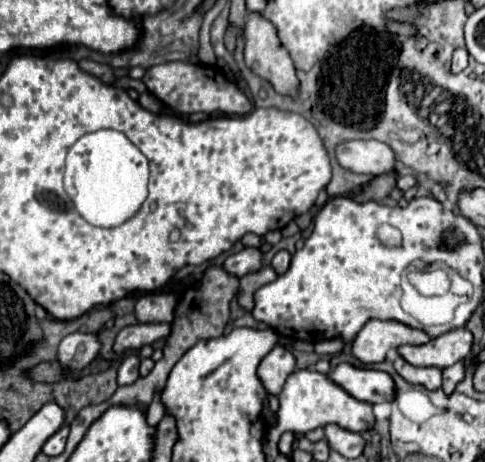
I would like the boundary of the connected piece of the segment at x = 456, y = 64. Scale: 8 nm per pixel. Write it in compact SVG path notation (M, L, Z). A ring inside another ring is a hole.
M455 48L455 52L453 52L453 64L451 64L451 68L453 68L453 72L461 72L461 70L465 70L467 68L467 50L465 48Z

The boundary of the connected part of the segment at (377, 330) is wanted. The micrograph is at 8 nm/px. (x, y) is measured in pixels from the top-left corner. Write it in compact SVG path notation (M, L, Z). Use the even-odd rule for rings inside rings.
M369 320L351 344L351 354L361 364L383 362L389 348L399 348L403 344L427 344L429 336L423 330L409 328L395 320Z

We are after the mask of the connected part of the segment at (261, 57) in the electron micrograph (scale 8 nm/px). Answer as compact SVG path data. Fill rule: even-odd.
M247 12L245 18L245 26L243 26L243 40L245 40L245 64L259 74L261 78L269 80L273 84L273 88L279 94L289 94L289 96L297 96L299 90L299 80L295 76L295 66L293 60L287 52L287 48L281 44L275 26L259 12Z

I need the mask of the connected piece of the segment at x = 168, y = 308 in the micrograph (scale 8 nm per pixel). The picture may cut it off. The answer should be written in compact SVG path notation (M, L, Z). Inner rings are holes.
M153 292L145 294L137 300L135 316L139 322L157 324L157 322L171 322L173 312L177 306L177 296L169 292Z

